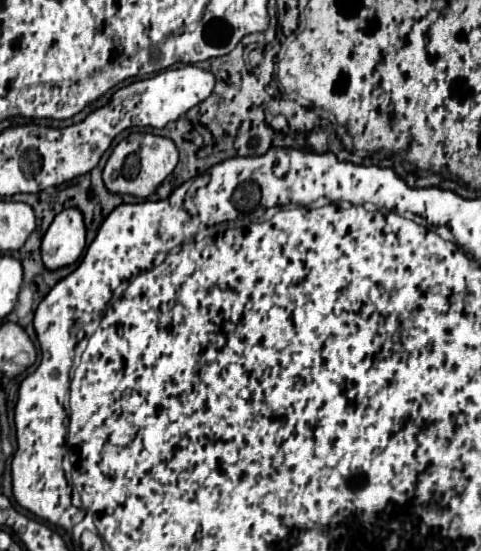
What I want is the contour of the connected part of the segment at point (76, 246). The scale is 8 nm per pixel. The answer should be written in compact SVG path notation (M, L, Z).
M77 207L63 209L47 229L41 243L41 257L47 269L59 269L79 259L85 249L85 223Z

